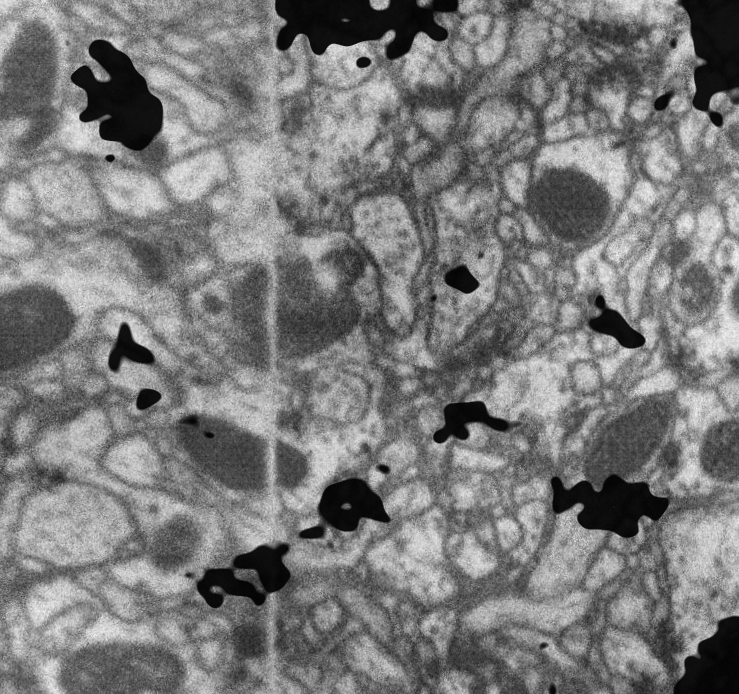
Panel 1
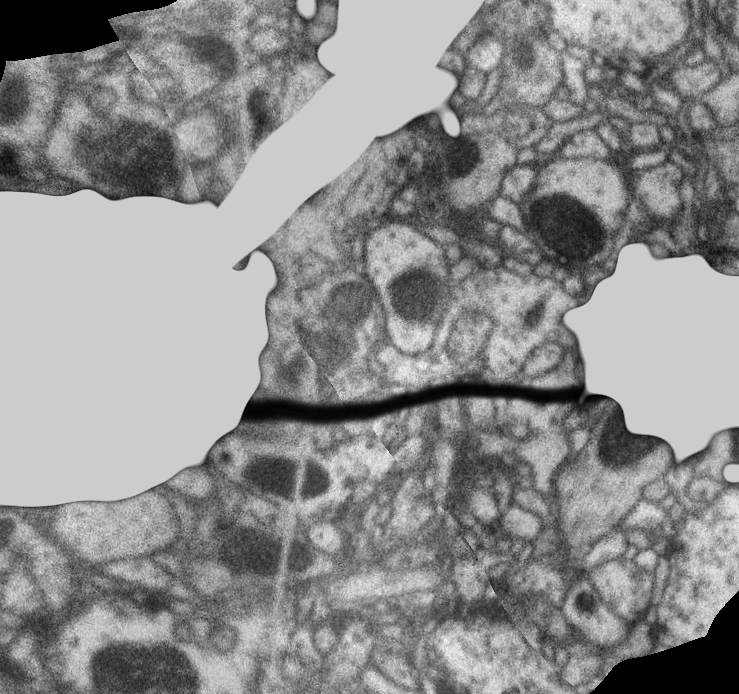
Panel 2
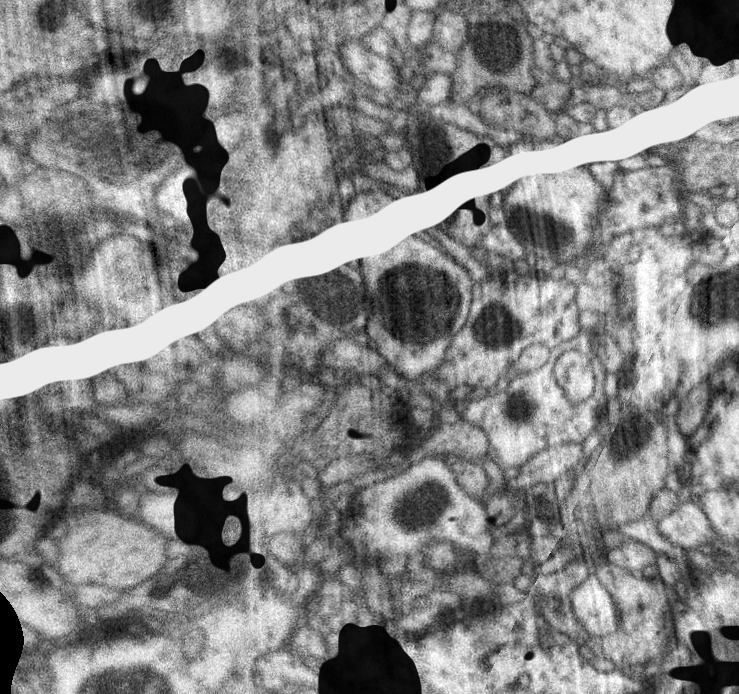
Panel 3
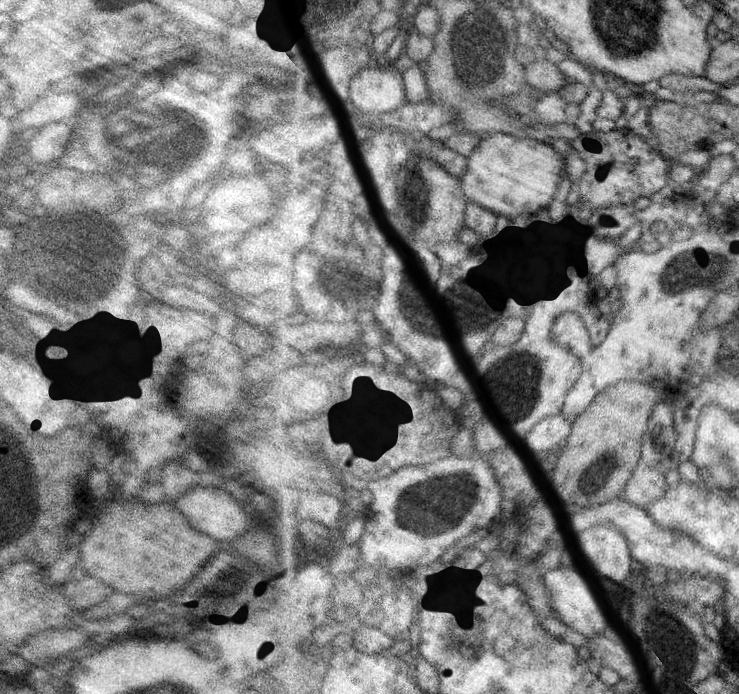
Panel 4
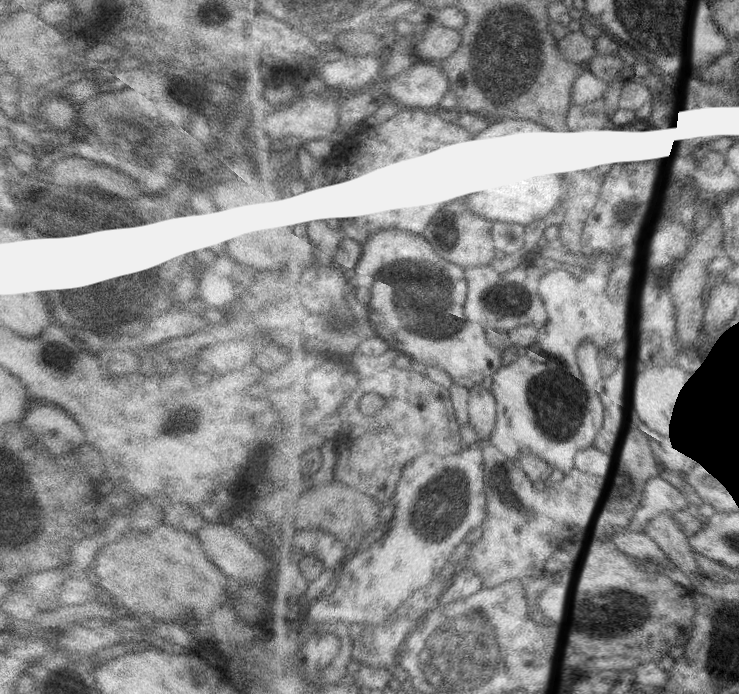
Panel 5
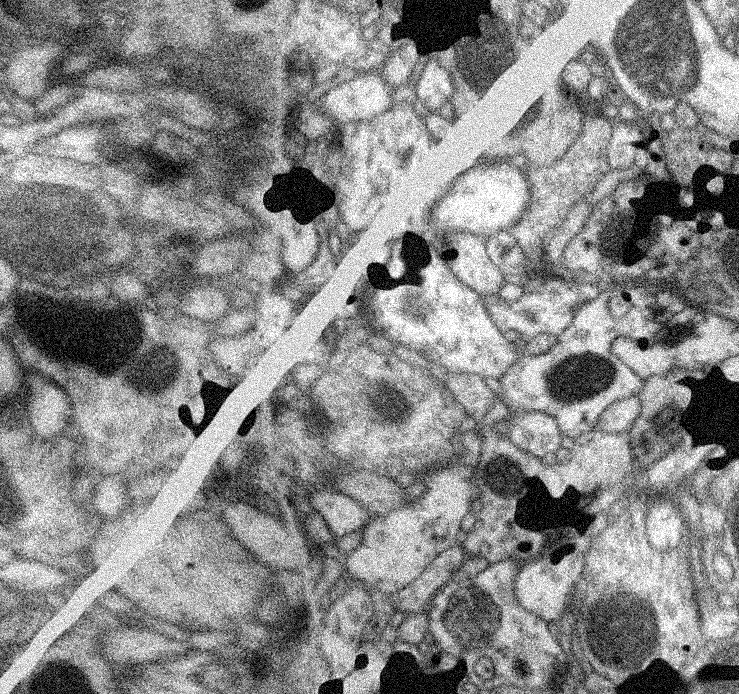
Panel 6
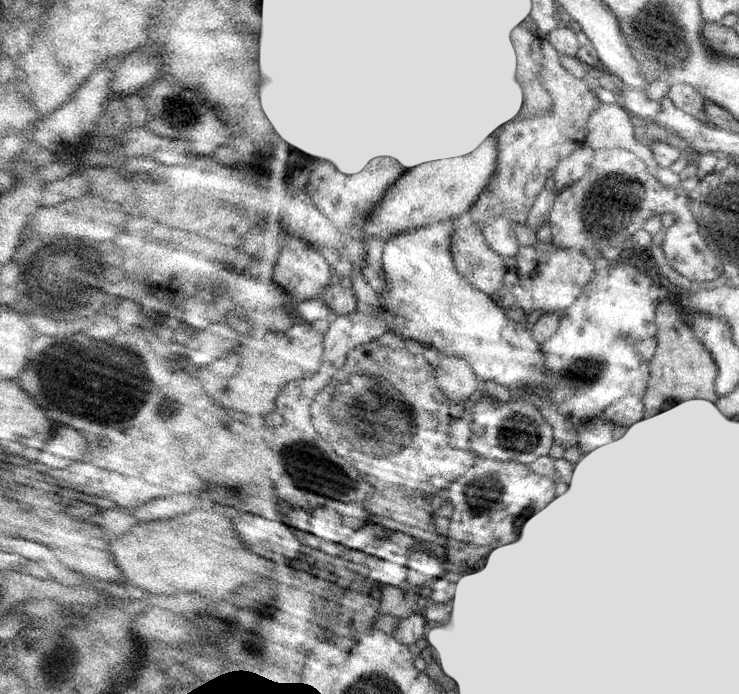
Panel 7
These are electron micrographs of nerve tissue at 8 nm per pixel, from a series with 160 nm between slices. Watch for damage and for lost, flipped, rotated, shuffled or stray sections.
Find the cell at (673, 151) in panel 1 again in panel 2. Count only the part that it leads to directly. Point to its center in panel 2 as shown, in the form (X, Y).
(659, 188)

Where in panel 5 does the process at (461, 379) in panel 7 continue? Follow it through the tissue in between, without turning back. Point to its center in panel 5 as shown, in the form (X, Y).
(482, 414)

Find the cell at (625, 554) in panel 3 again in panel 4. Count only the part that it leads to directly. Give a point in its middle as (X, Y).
(610, 551)

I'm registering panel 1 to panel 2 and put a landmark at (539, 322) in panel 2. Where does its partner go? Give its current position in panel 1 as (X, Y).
(523, 304)

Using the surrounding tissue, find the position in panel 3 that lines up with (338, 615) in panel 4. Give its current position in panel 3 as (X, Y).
(298, 621)

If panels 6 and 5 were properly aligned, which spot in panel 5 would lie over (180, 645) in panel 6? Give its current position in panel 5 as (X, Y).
(161, 649)

